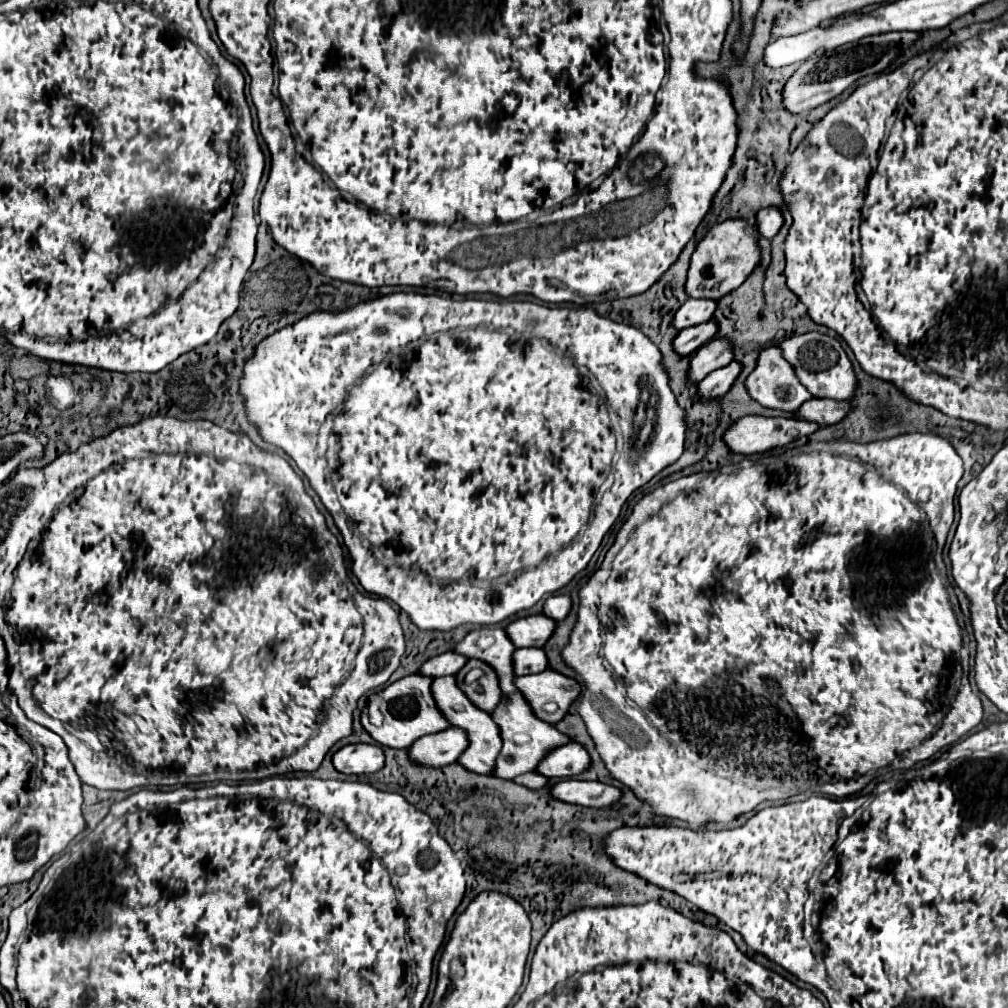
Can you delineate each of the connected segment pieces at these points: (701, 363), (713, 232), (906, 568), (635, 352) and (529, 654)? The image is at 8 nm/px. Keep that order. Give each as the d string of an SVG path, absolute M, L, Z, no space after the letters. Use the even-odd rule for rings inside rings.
M710 340L704 344L690 360L690 380L700 382L712 370L728 366L732 362L734 348L730 348L730 340Z
M732 218L712 226L708 234L698 242L692 254L688 282L686 282L688 296L720 300L728 292L736 290L758 266L758 260L762 256L758 240L760 240L760 232L756 218Z
M902 434L902 436L896 436L896 438L892 438L892 440L882 440L882 442L872 442L872 444L846 442L846 444L842 444L842 448L838 448L838 456L836 456L836 454L830 454L830 452L810 452L810 454L808 454L808 452L802 452L802 454L796 454L794 450L780 450L780 454L766 456L762 462L750 462L750 460L748 460L748 462L742 462L742 464L734 464L734 466L720 468L720 470L716 470L716 472L694 473L694 476L680 478L680 480L670 482L670 484L666 484L666 486L662 486L662 488L656 488L654 492L650 492L648 496L644 496L644 498L634 506L634 512L632 512L632 516L630 516L624 523L622 530L617 533L616 540L613 546L606 553L601 566L590 576L587 583L581 588L579 592L580 601L578 622L576 622L576 626L574 626L572 634L570 634L570 642L568 642L568 646L562 650L562 656L564 656L566 664L568 664L568 666L572 666L572 668L582 676L584 690L582 690L582 702L580 702L580 706L578 706L578 712L580 712L580 716L584 718L584 722L586 722L586 726L588 726L588 732L590 732L590 736L594 738L594 742L596 742L596 746L598 746L598 752L602 754L602 760L604 760L606 768L610 770L610 774L612 774L614 778L618 778L622 784L626 784L628 788L632 788L632 790L634 790L634 794L636 794L638 798L642 798L644 802L648 802L648 804L652 806L654 814L658 814L658 816L668 816L668 818L680 818L680 820L686 820L688 824L692 824L692 826L704 826L704 824L706 824L706 822L710 822L710 820L714 820L714 822L730 822L730 820L734 820L738 814L752 810L756 804L760 804L760 802L762 802L762 788L780 788L780 790L798 790L798 792L806 792L806 790L812 790L812 788L816 788L816 786L823 784L821 786L823 794L828 794L834 797L844 798L847 797L848 794L859 793L863 789L862 783L864 783L864 780L862 780L862 774L866 774L866 772L870 772L870 770L876 770L876 768L882 768L882 766L890 764L896 756L899 757L890 764L890 770L909 769L917 762L922 762L922 760L932 758L938 750L942 750L944 746L954 744L958 738L962 738L962 736L964 736L964 734L968 734L974 726L978 726L978 724L980 724L980 720L982 720L982 702L980 702L978 694L973 692L968 680L968 674L964 673L962 675L956 700L952 702L954 692L956 692L956 678L960 678L960 676L954 676L954 674L958 674L958 672L960 672L958 658L960 658L960 642L962 642L962 636L960 636L958 620L956 620L956 616L954 616L954 612L952 612L952 608L950 608L950 602L948 602L947 587L948 580L950 579L942 558L944 542L946 542L946 534L948 534L948 528L950 528L950 524L952 524L952 520L954 520L954 504L952 504L952 500L954 500L954 494L956 494L956 484L958 484L958 480L962 478L962 474L964 474L962 458L956 454L956 450L950 446L950 442L948 442L946 438L936 436L936 434ZM922 488L928 488L928 490L930 490L930 498L928 498L924 504L918 500L918 492L920 492ZM600 648L602 648L604 658L606 658L606 660L608 660L608 664L612 666L612 670L614 670L616 678L622 678L622 682L624 682L624 686L626 686L626 690L628 690L628 696L626 696L626 692L618 690L618 686L616 686L616 682L614 682L614 678L612 678L612 672L610 672L610 668L608 668L606 660L598 654L598 652L600 652ZM942 720L944 720L944 724L938 728L938 732L936 732L928 742L922 742L924 738L928 738L928 736L934 732L934 728L936 728ZM742 778L744 778L744 782L748 782L748 780L750 780L750 782L760 780L760 782L758 782L758 784L760 784L760 788L756 788L756 786L746 788L746 784L738 784L738 782L742 782Z
M394 292L338 312L312 312L298 324L266 336L244 362L240 378L248 422L256 426L262 440L282 448L296 462L334 522L335 517L341 519L342 508L356 522L358 538L350 538L346 548L352 560L350 570L360 586L398 604L416 628L440 632L460 624L488 626L504 622L531 608L543 596L564 588L588 566L630 492L682 456L688 428L686 410L680 408L670 390L662 352L634 326L602 318L592 306L554 308L554 304L548 304L547 308L547 302L536 302L538 298L532 294L502 298L492 292L472 292L453 297L452 303L440 294ZM514 314L516 326L518 314L524 326L534 320L534 334L530 334L532 328L524 328L528 332L514 330ZM410 342L418 342L418 350L402 348ZM554 346L572 350L578 366L596 377L603 396L620 416L624 448L616 464L616 482L602 500L594 500L594 496L616 454L608 404L594 386L584 386L582 377L587 375L578 372L574 360L556 352ZM338 406L340 412L332 418L334 426L328 438L328 450L334 450L338 462L330 478L336 495L328 495L327 459L316 450L316 436L324 418ZM534 484L550 484L550 496L548 488L534 488ZM376 494L384 494L384 500L378 500ZM360 540L366 540L370 548L380 550L386 558L394 558L400 570L388 570ZM454 584L480 586L470 588L470 592L454 592Z
M518 648L514 652L514 670L518 676L538 674L548 668L548 660L542 648Z

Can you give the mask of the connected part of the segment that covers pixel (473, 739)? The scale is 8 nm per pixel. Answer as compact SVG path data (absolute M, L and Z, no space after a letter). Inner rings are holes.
M456 676L434 678L432 694L434 694L434 700L436 700L438 708L450 720L450 724L458 726L458 728L464 728L466 734L468 734L470 744L468 744L466 752L458 758L458 762L470 772L492 774L494 772L494 760L498 758L498 752L502 750L502 738L498 736L498 726L494 724L494 720L490 720L490 712L486 712L486 710L472 704L472 700L466 696L466 692L458 686Z

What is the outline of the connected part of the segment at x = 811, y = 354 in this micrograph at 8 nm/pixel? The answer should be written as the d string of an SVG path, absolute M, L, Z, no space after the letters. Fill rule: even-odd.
M806 332L800 336L792 336L780 342L784 358L794 366L800 382L816 396L816 398L834 398L834 400L850 400L854 396L854 368L848 360L842 344L820 332Z

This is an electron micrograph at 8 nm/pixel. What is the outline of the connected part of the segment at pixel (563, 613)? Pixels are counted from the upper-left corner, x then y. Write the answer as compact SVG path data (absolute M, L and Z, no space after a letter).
M558 594L558 596L550 596L544 604L544 614L554 618L556 622L564 620L570 612L570 606L572 606L572 600L568 594Z

